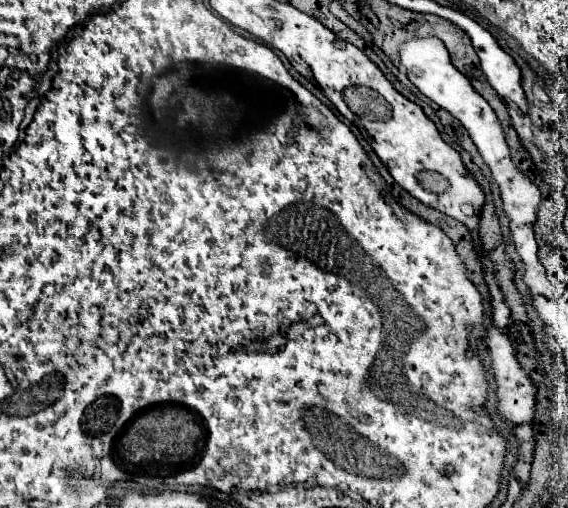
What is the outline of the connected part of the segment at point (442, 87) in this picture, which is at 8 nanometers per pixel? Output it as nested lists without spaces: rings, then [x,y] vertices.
[[[431,36],[409,38],[399,46],[399,58],[401,58],[401,64],[407,70],[409,80],[417,86],[417,90],[421,94],[425,94],[429,100],[433,100],[437,106],[447,110],[451,116],[455,116],[465,126],[465,130],[469,132],[469,136],[471,136],[473,144],[477,146],[481,158],[485,160],[485,164],[493,172],[495,182],[499,184],[501,200],[503,200],[503,212],[511,220],[509,228],[511,228],[513,244],[515,244],[517,254],[521,256],[521,260],[525,264],[523,280],[533,280],[533,274],[545,272],[545,268],[541,266],[541,262],[537,258],[537,242],[535,242],[535,236],[533,236],[533,224],[537,220],[535,212],[537,212],[537,206],[539,206],[539,188],[513,166],[501,124],[499,124],[497,116],[493,114],[493,108],[485,102],[485,98],[481,98],[473,90],[471,82],[451,64],[449,52],[439,38],[431,38]]]

